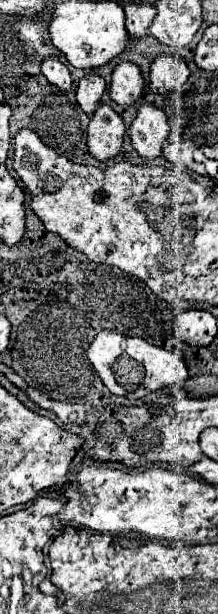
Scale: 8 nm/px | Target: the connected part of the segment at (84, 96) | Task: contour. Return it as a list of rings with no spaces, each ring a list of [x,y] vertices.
[[[87,74],[77,84],[77,102],[79,106],[91,114],[101,102],[101,94],[105,90],[105,80],[99,74]]]

